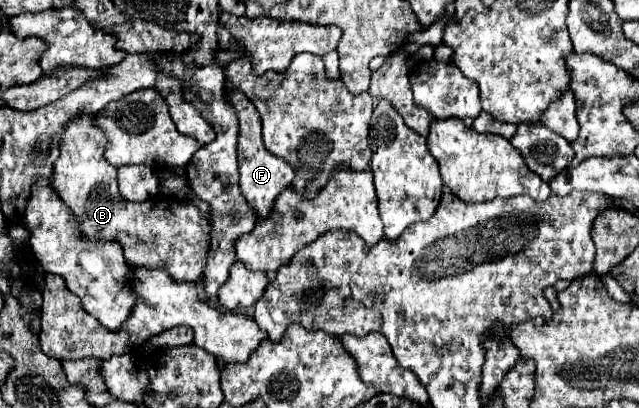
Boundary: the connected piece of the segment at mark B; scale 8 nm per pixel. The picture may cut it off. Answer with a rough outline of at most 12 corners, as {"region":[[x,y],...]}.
{"region":[[94,117],[66,127],[50,187],[82,237],[130,267],[198,281],[202,213],[122,199]]}

